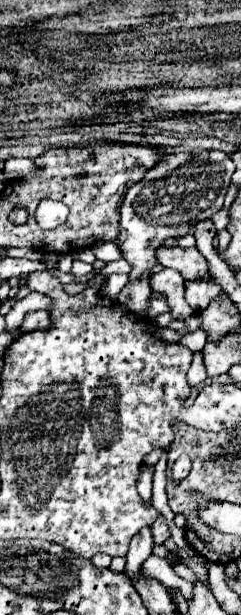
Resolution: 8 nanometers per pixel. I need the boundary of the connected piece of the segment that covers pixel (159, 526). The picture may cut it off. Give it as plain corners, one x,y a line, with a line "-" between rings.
159,516
157,522
153,524
151,532
153,532
153,540
155,540
155,544
163,544
163,542
169,538
169,528
167,528
167,524
165,524
165,520
163,520
161,516

